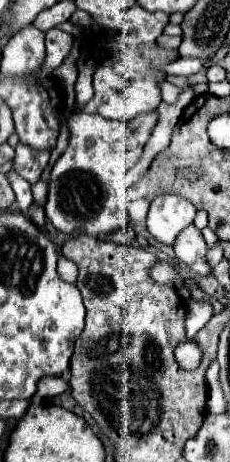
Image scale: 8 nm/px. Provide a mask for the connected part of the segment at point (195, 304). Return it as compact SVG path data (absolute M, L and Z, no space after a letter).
M190 301L188 303L188 313L186 313L186 329L202 329L210 319L212 319L214 311L212 305L208 301Z

